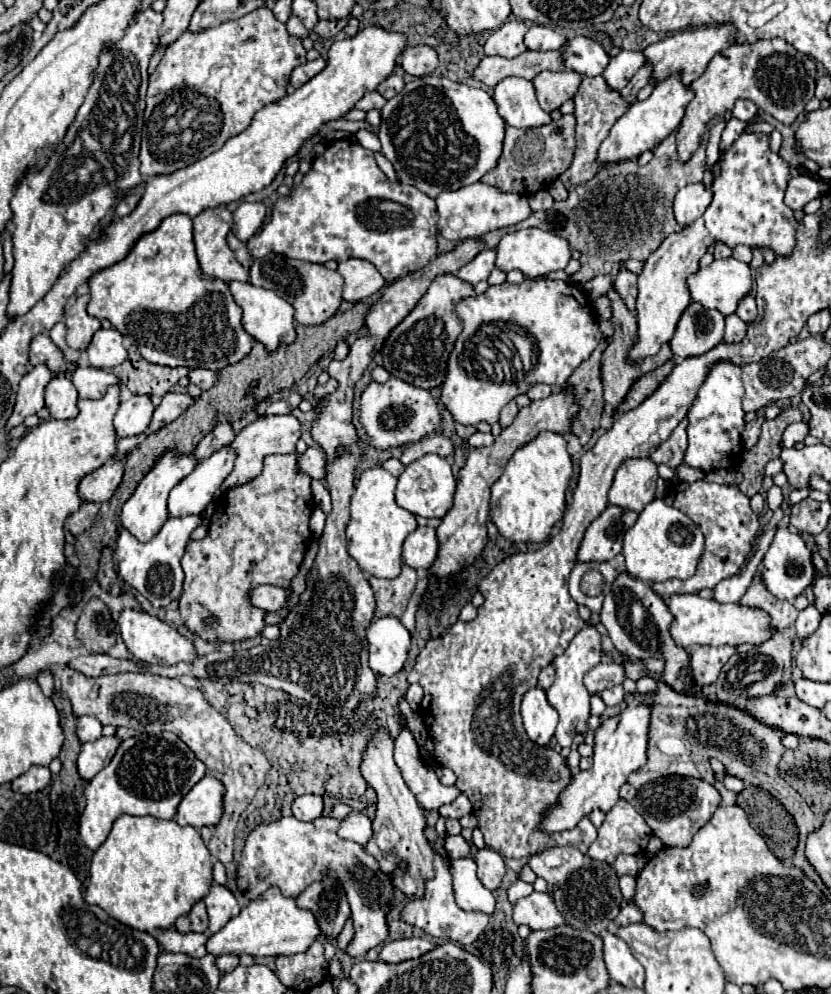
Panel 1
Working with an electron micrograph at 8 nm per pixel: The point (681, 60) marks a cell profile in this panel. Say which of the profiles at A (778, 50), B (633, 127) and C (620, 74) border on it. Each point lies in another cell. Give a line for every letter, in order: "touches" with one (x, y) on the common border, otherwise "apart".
A: touches (710, 60)
B: touches (674, 72)
C: touches (644, 55)

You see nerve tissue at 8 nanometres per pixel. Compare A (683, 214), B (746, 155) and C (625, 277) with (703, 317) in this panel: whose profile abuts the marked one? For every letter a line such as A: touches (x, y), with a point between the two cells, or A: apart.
A: apart
B: touches (679, 320)
C: apart

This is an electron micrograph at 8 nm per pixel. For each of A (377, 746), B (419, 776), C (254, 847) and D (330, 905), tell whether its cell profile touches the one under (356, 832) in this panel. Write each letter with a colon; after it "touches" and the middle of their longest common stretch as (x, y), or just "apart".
A: touches (371, 835)
B: apart
C: touches (347, 839)
D: apart

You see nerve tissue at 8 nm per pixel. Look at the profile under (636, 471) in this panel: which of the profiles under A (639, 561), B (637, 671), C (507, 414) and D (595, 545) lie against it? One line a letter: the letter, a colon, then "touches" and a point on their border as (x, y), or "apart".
A: touches (647, 504)
B: apart
C: apart
D: touches (623, 508)

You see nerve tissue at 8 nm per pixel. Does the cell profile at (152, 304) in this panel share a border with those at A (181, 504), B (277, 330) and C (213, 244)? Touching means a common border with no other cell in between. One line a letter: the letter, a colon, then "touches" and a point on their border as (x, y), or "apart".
A: apart
B: touches (242, 313)
C: touches (197, 258)

